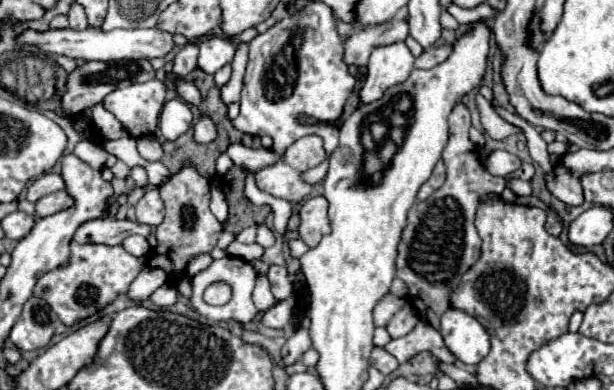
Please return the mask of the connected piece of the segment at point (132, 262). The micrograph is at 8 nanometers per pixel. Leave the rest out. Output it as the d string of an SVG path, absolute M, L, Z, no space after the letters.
M72 241L68 265L44 273L34 287L34 295L44 299L66 327L72 327L96 315L98 311L114 303L118 295L126 293L130 283L144 269L142 261L136 259L138 257L126 253L122 245L114 245L114 247L98 245L98 243L80 245Z

